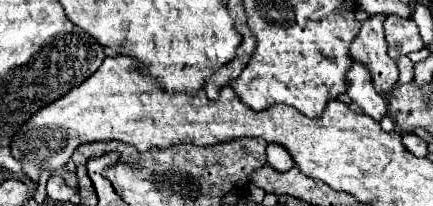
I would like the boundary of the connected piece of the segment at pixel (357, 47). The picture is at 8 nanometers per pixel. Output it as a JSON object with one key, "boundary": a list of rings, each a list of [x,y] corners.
{"boundary":[[[372,16],[362,24],[362,30],[350,46],[350,56],[370,70],[378,94],[388,94],[398,82],[398,66],[388,56],[388,44],[382,28],[384,16]]]}

